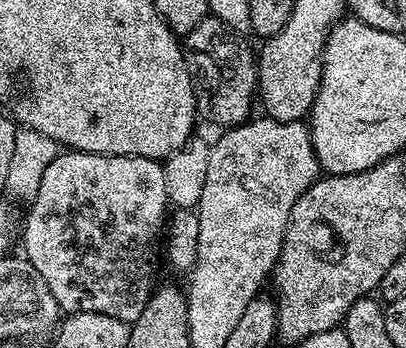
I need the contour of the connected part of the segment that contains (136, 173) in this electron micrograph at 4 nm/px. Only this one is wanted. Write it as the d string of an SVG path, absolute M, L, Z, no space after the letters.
M60 151L55 159L43 171L37 191L30 197L32 206L28 214L22 217L22 237L24 233L23 256L32 264L34 271L46 279L46 287L50 287L50 295L58 303L58 307L68 315L73 313L97 313L110 315L119 321L133 322L142 315L144 305L152 295L152 264L156 261L156 240L161 240L162 230L166 225L166 214L169 212L168 196L166 195L166 179L164 166L159 160L150 157L103 157L97 153L78 153L75 151Z

